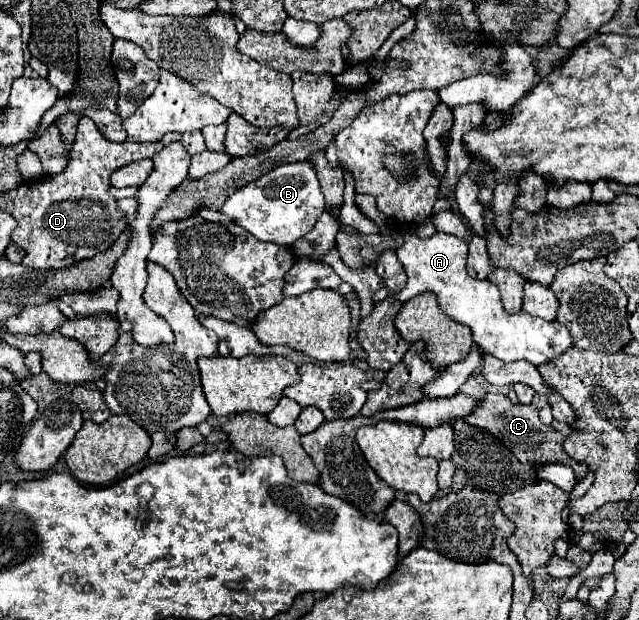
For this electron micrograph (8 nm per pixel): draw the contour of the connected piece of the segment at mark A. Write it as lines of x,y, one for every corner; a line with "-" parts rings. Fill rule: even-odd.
436,232
432,238
420,240
414,234
404,236
404,244
396,250
398,260
404,264
408,284
402,292
396,294
400,302
408,302
410,298
422,292
434,292
440,308
454,318
456,322
468,326
472,330
472,340
484,352
496,356
502,362
512,360
528,360
532,364
548,362
560,356
564,350
572,346
570,332
560,326
560,322
546,322
536,316
528,316
526,312
508,314
502,308
498,286
490,280
476,280
470,278
466,272
466,256
468,244
452,234

